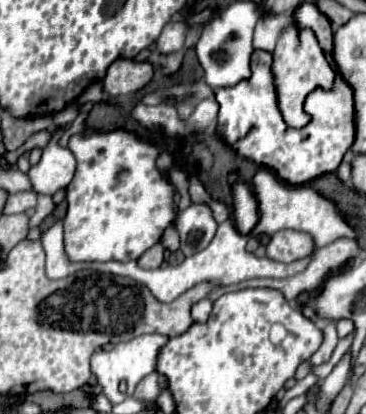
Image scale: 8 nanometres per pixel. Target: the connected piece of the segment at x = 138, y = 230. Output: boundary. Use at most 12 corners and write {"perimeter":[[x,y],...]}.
{"perimeter":[[76,133],[72,261],[130,261],[174,221],[160,147]]}

